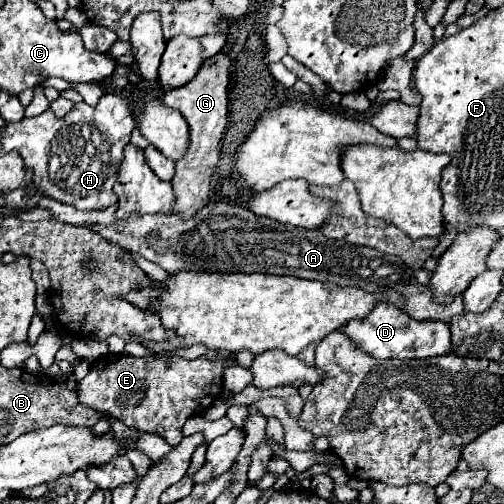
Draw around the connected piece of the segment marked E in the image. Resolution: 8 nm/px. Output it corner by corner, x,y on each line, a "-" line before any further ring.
108,353
96,359
90,373
78,381
78,403
104,411
128,427
154,431
176,447
182,441
184,421
190,415
202,415
210,405
214,405
216,397
222,395
222,359
228,355
230,353
220,353
218,361
210,361
204,355
188,361
180,357
144,359
128,353

